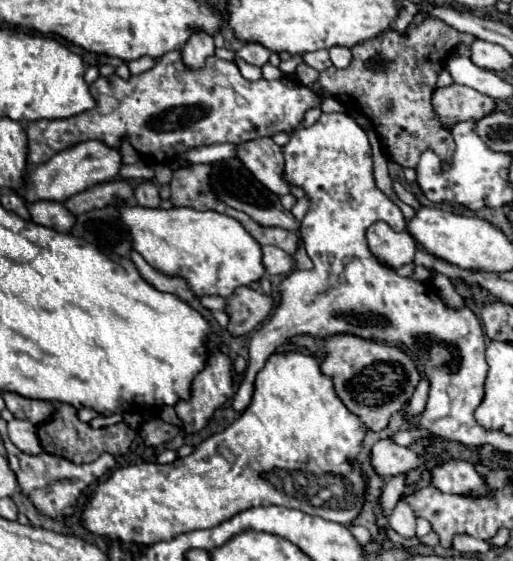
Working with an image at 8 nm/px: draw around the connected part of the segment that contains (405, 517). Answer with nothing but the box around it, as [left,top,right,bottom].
[388,499,416,537]

